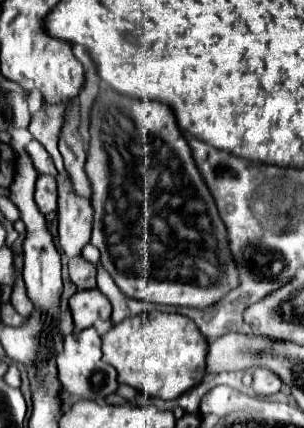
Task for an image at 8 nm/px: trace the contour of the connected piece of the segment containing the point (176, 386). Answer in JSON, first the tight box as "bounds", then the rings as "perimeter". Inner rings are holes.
{"bounds":[103,311,209,399],"perimeter":[[[151,311],[135,315],[103,335],[103,359],[117,369],[119,381],[159,399],[177,399],[203,381],[207,349],[209,343],[197,325],[177,313]]]}

